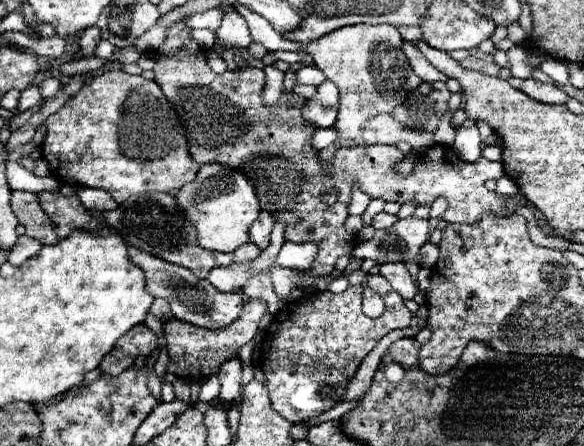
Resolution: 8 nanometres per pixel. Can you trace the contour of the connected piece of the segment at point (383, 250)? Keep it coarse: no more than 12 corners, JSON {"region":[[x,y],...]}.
{"region":[[404,218],[354,248],[380,264],[412,260],[428,240],[426,218]]}

